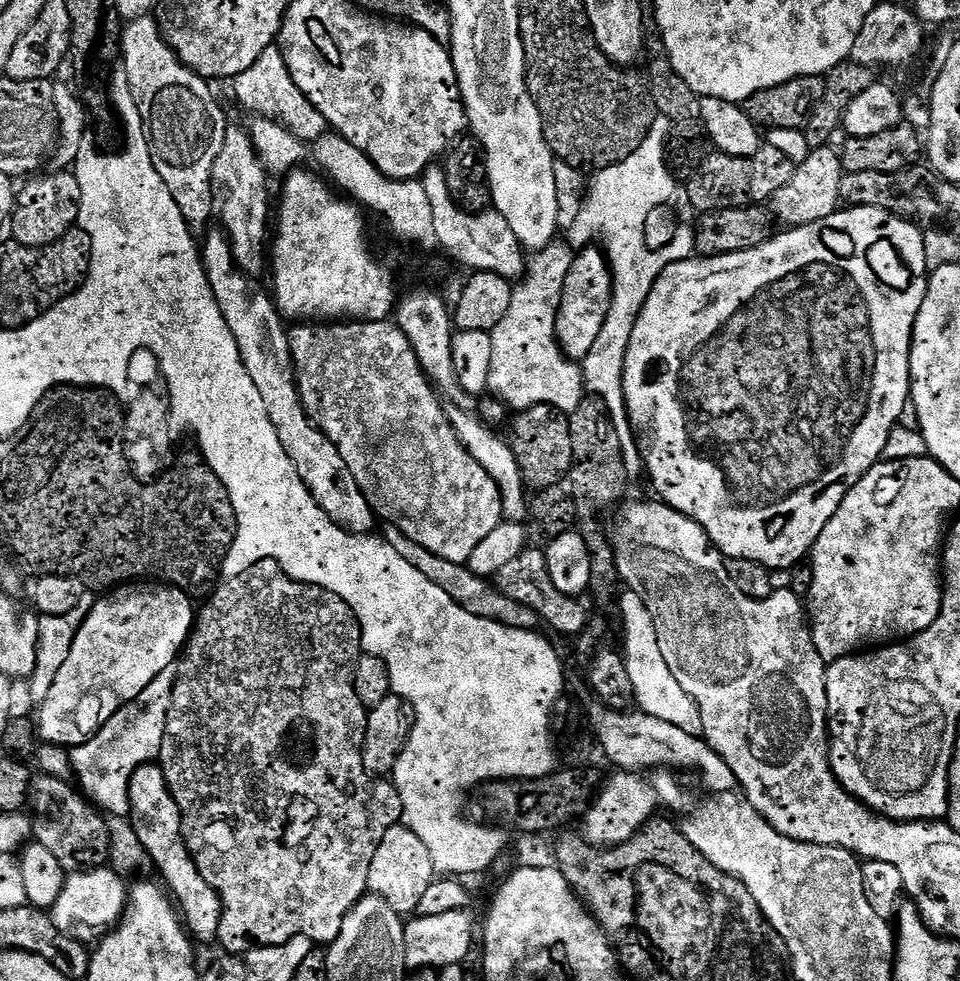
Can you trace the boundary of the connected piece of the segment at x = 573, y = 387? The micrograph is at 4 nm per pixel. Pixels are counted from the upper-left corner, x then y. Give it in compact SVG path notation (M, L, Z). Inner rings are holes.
M557 238L531 253L522 279L513 287L506 318L502 318L492 332L488 392L501 396L516 410L549 404L571 414L586 397L585 385L576 384L576 379L579 381L582 376L577 361L569 360L556 341L556 315L562 286L566 274L570 274L574 255L574 248L563 244L562 240Z

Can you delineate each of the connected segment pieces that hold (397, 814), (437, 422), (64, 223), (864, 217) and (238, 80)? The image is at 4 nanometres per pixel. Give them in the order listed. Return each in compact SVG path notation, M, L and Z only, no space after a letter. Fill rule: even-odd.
M263 560L261 564L250 566L242 574L227 577L223 582L225 584L205 602L204 609L201 612L199 609L198 615L194 620L192 635L189 636L188 643L184 645L183 653L175 665L176 685L172 688L172 701L170 702L170 710L166 718L166 730L162 738L158 766L164 772L164 777L168 783L170 794L174 798L174 802L178 802L178 810L182 818L184 841L188 847L188 853L190 853L192 860L198 866L202 878L206 878L206 882L210 882L212 889L220 895L224 913L222 914L222 922L220 923L218 944L224 947L222 948L223 951L228 954L244 954L253 946L285 944L286 942L290 942L290 938L294 938L295 936L304 936L307 940L313 941L317 945L328 946L331 945L333 940L338 938L338 934L344 925L344 920L350 914L352 907L368 892L370 862L374 862L374 854L378 850L382 838L386 838L386 830L397 827L404 815L402 798L400 797L399 790L396 789L395 783L389 782L384 778L377 778L371 772L367 772L364 769L364 741L368 735L368 717L370 712L363 704L359 694L356 693L355 671L358 667L356 655L361 655L362 652L360 646L360 624L356 621L356 616L350 610L350 606L346 606L346 602L342 598L338 598L338 594L334 594L330 590L319 588L313 584L303 584L297 580L291 580L273 560Z
M304 322L289 331L288 341L292 347L292 362L296 365L296 386L300 390L300 401L308 419L320 429L322 434L326 434L326 438L330 438L330 442L334 442L334 446L338 446L338 454L342 454L342 462L350 466L350 474L354 474L354 482L358 482L373 513L379 519L381 516L385 520L383 522L385 525L402 530L402 534L406 534L410 542L418 542L418 546L426 546L430 554L438 554L438 558L446 558L446 562L467 564L474 546L478 546L478 542L482 542L482 538L486 538L486 534L490 534L490 530L494 530L502 522L504 503L500 500L500 488L494 482L494 478L464 448L458 434L452 429L449 413L446 408L444 412L443 406L440 405L441 397L430 383L427 373L420 365L420 360L416 357L406 334L400 329L400 325L395 322Z
M52 170L49 173L49 176L40 176L37 180L29 179L29 184L24 189L21 187L15 197L10 219L11 239L27 248L44 248L47 244L58 242L62 234L77 227L81 217L79 179L68 170Z
M851 206L841 207L821 221L810 222L800 227L789 227L784 233L773 235L765 244L759 244L753 248L747 248L741 252L731 252L725 256L700 256L689 260L678 261L665 268L663 274L654 282L649 297L646 298L644 309L637 318L630 338L629 349L626 350L624 373L628 376L629 393L622 396L623 403L634 404L634 420L632 426L640 432L644 439L644 456L650 457L650 462L655 464L661 477L663 486L663 503L678 510L686 518L698 522L702 530L710 538L713 546L719 550L721 557L733 560L742 558L750 562L758 562L763 568L777 570L776 568L792 568L800 559L807 557L816 540L822 534L826 522L834 518L838 506L846 498L846 494L864 477L876 464L881 463L883 450L886 448L887 439L890 438L892 428L901 423L900 415L910 404L910 393L912 391L912 375L910 374L910 354L912 353L912 331L918 318L918 310L922 310L922 302L926 298L928 289L928 278L930 269L926 264L926 253L923 249L925 233L911 220L905 220L903 216L896 216L886 210L877 208L853 208Z
M278 50L263 52L258 58L258 62L254 62L254 66L250 66L250 70L234 77L235 84L237 98L254 112L253 114L275 120L284 128L288 128L300 141L315 142L329 131L328 121L306 98L306 94L302 94L302 90L298 90L294 78L286 66L284 56Z

